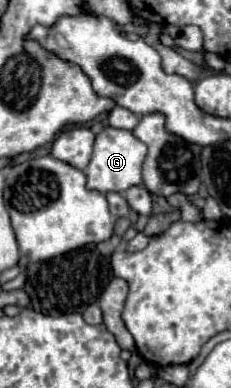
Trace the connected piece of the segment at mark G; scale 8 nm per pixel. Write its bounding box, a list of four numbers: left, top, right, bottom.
[84,126,146,192]

